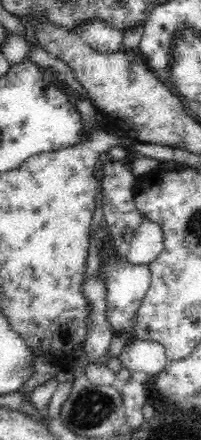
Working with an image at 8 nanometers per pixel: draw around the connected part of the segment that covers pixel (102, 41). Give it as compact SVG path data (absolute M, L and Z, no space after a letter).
M90 19L79 26L79 36L94 49L107 52L118 52L124 50L123 31L110 27L100 19Z

